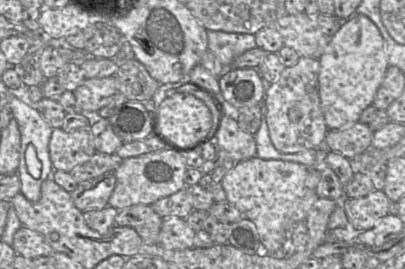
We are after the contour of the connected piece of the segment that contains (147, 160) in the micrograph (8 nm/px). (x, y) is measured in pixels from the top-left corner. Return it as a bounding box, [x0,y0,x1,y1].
[108,148,187,210]

